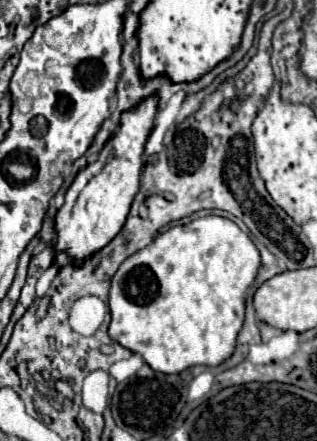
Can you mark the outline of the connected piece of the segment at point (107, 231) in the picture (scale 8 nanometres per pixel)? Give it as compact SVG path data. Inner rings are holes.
M152 94L152 98L144 98L140 106L126 110L120 116L120 126L112 138L102 146L98 160L84 166L74 182L70 184L66 192L64 206L56 214L56 252L66 252L68 258L74 264L82 264L84 258L92 256L96 250L106 246L124 226L130 204L140 188L140 174L142 174L142 154L146 138L152 130L152 122L158 110L158 96ZM114 152L112 160L108 156Z

